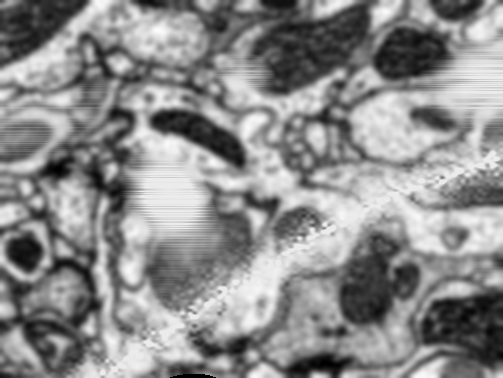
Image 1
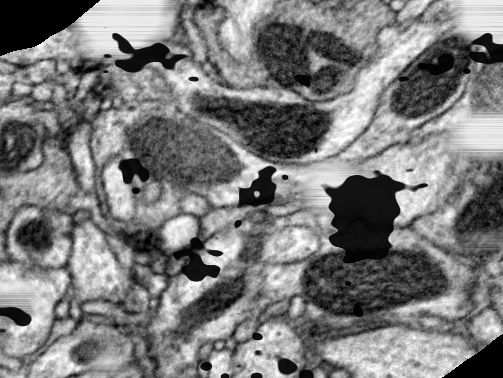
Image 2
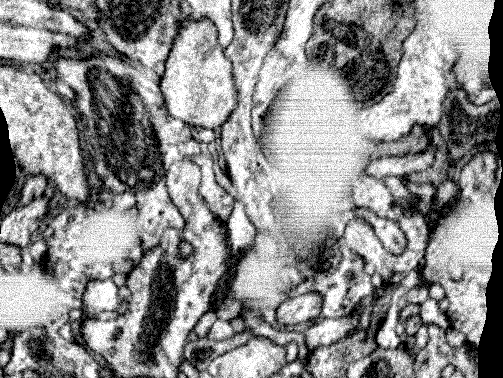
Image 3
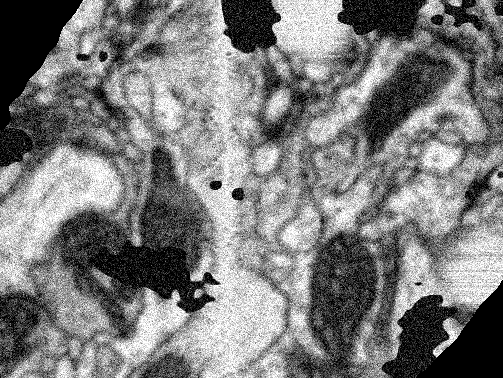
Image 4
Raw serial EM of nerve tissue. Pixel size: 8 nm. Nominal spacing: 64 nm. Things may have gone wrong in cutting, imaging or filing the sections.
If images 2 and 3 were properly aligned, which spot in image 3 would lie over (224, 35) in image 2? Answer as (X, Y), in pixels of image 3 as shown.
(396, 130)

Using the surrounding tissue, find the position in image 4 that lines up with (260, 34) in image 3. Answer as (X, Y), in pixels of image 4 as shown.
(180, 353)

